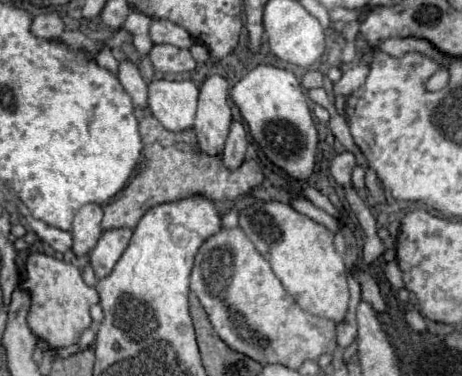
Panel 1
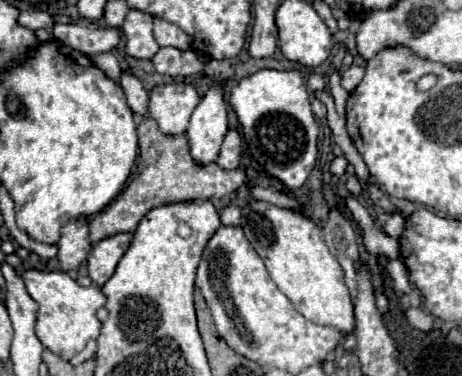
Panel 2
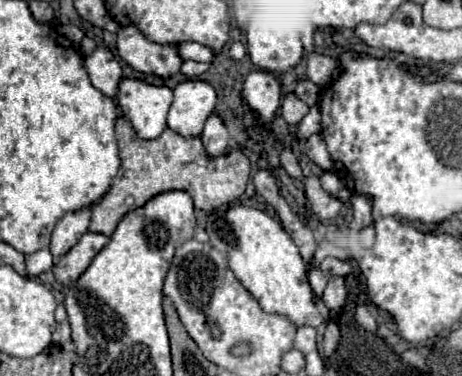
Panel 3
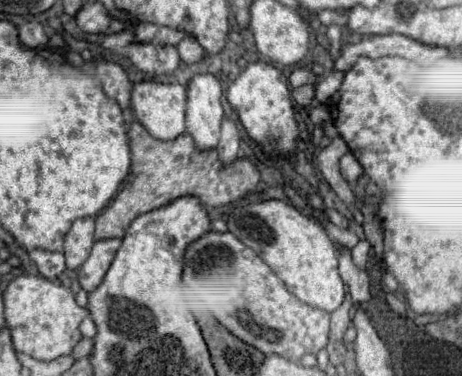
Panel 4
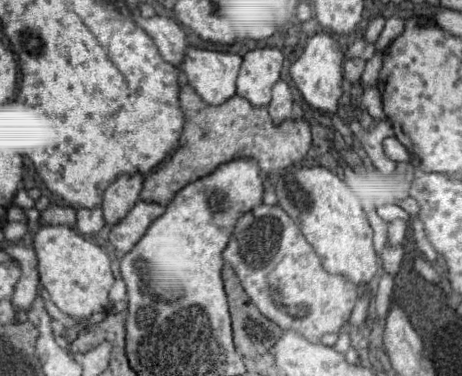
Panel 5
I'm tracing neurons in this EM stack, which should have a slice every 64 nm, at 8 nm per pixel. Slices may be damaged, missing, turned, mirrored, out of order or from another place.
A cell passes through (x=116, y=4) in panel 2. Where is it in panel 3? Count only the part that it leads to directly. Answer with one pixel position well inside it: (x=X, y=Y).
(x=90, y=7)

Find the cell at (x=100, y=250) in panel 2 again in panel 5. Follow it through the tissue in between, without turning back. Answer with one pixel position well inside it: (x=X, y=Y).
(x=123, y=235)

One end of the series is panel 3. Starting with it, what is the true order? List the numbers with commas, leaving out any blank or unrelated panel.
3, 5, 4, 1, 2

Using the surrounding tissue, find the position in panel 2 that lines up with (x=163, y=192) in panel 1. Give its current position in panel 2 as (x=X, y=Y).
(x=163, y=189)

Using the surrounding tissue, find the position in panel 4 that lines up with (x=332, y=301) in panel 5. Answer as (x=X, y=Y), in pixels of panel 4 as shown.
(x=305, y=321)

